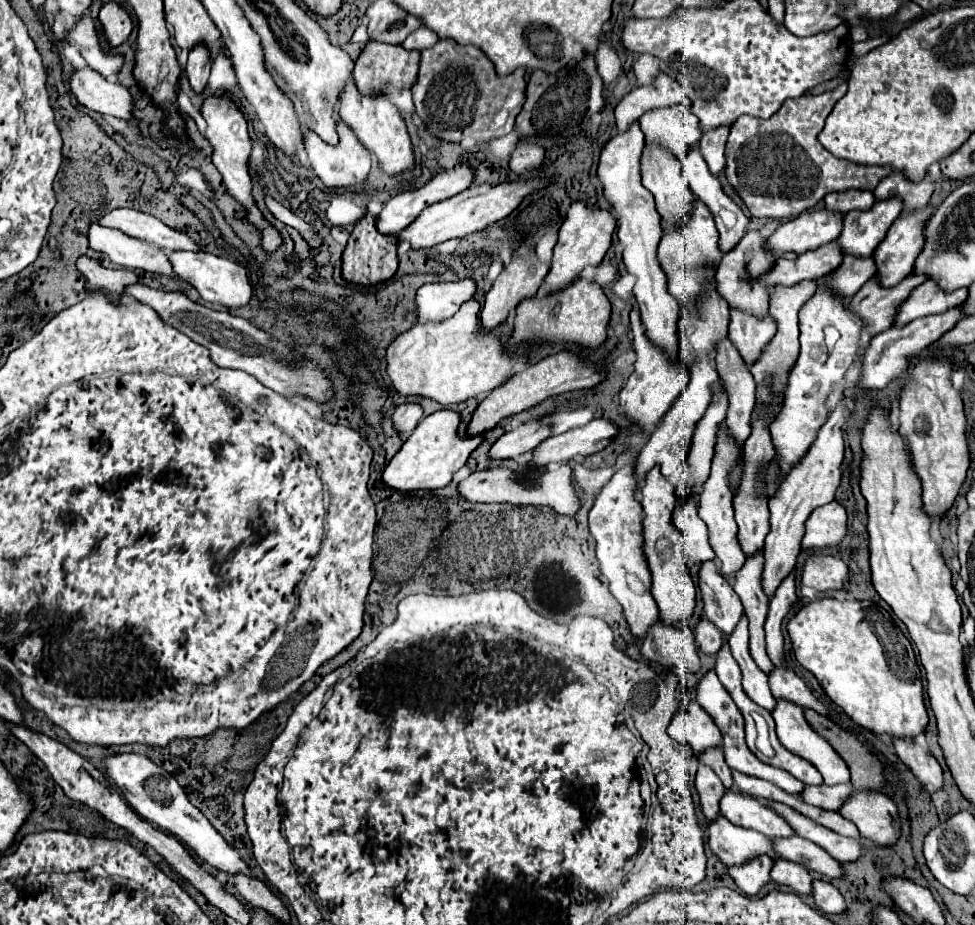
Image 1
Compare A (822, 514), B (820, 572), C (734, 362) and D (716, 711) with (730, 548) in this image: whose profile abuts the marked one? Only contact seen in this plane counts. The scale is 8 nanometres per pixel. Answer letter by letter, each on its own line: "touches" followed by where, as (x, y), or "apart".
A: apart
B: apart
C: touches (731, 436)
D: apart

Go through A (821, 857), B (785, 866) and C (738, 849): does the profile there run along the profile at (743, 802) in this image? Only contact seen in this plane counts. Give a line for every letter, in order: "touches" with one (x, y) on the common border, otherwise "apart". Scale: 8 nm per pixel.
A: touches (784, 837)
B: apart
C: touches (745, 828)

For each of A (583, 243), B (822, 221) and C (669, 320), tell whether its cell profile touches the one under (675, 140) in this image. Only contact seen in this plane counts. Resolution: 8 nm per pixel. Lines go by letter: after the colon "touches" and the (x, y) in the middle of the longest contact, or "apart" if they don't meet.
A: apart
B: apart
C: touches (642, 132)

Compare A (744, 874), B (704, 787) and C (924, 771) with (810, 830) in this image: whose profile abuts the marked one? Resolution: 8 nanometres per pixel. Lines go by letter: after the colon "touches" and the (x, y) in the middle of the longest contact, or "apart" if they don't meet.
A: apart
B: apart
C: apart

